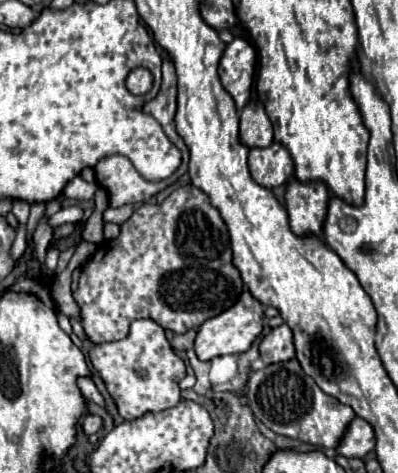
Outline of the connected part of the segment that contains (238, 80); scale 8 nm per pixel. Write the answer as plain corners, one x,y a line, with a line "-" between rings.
235,38
231,44
227,44
221,56
219,62
221,84
231,94
239,110
247,104
251,96
255,64
257,64
257,52
245,38

